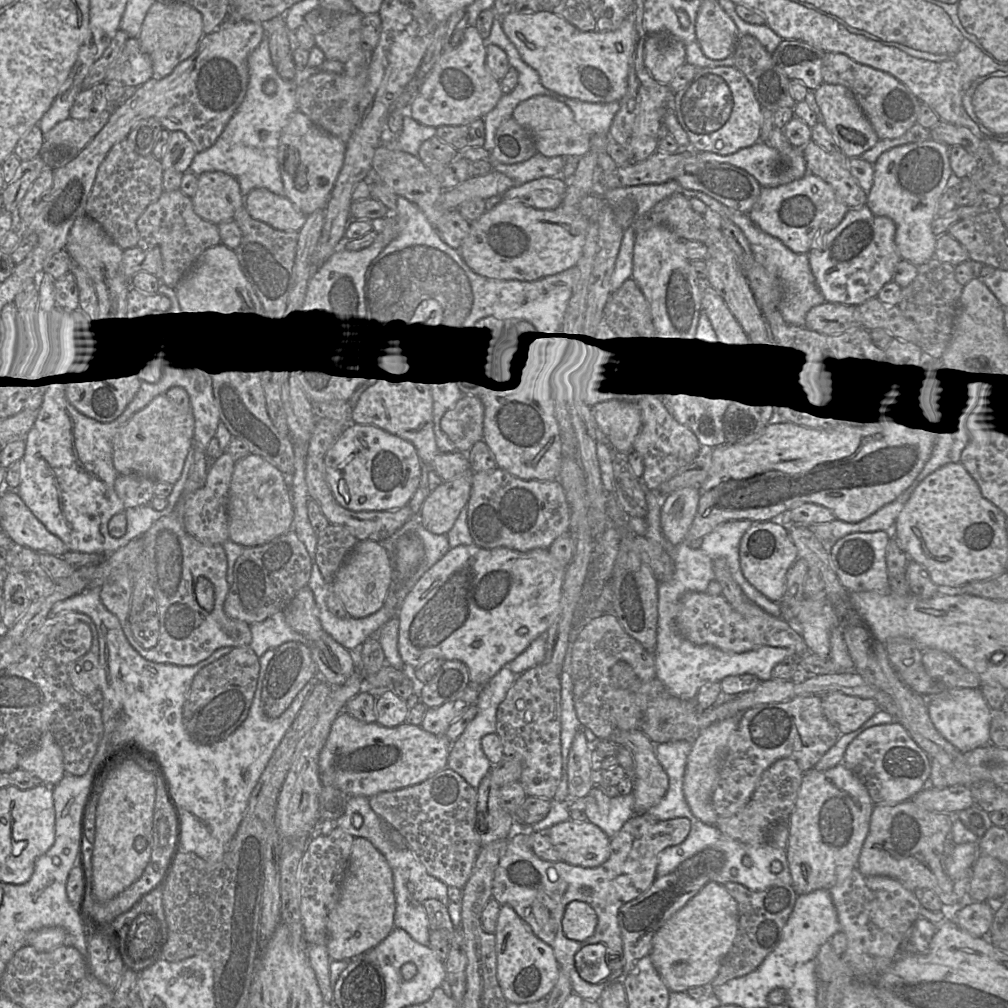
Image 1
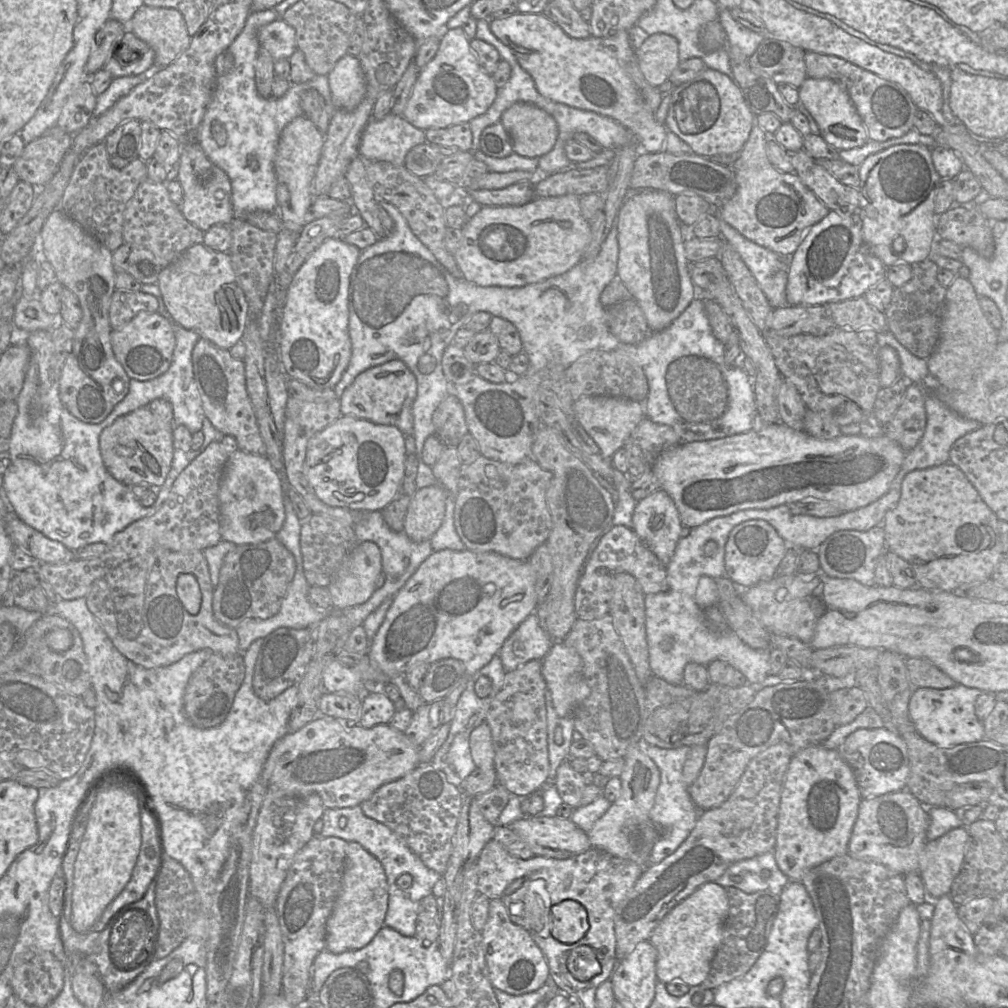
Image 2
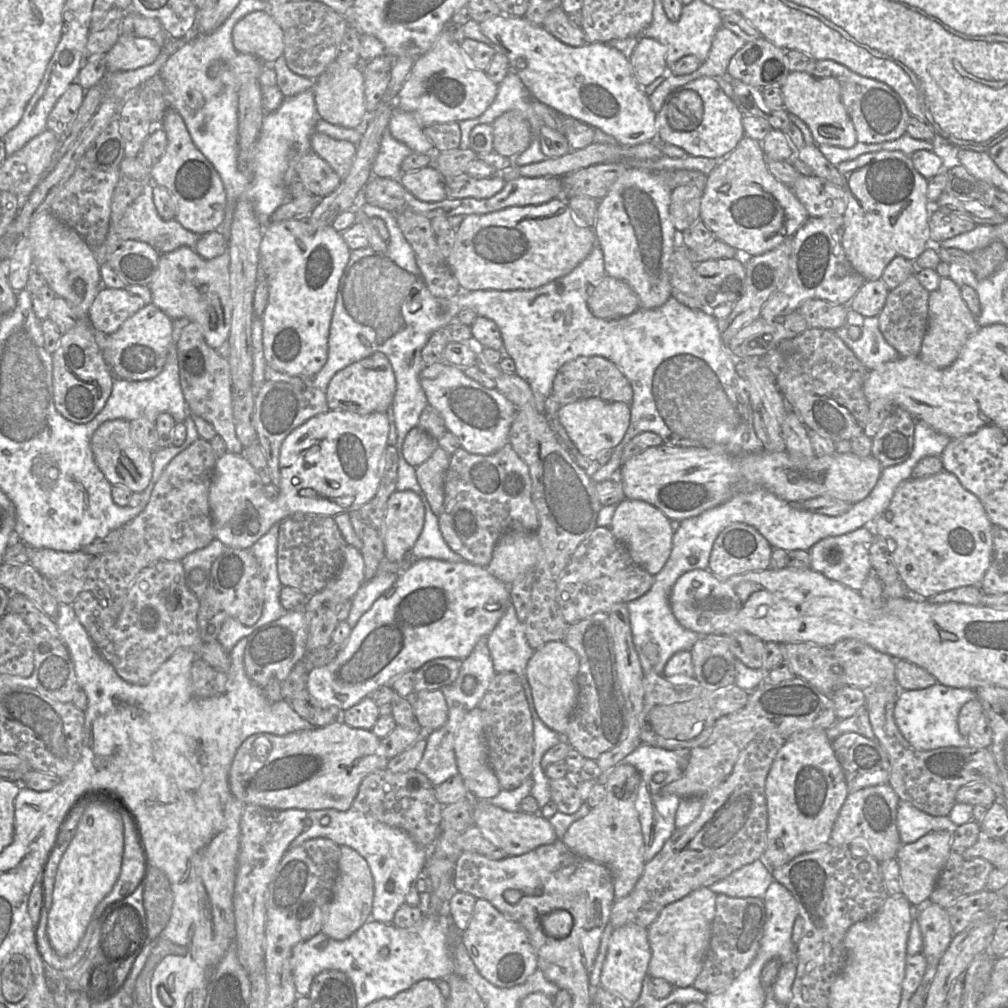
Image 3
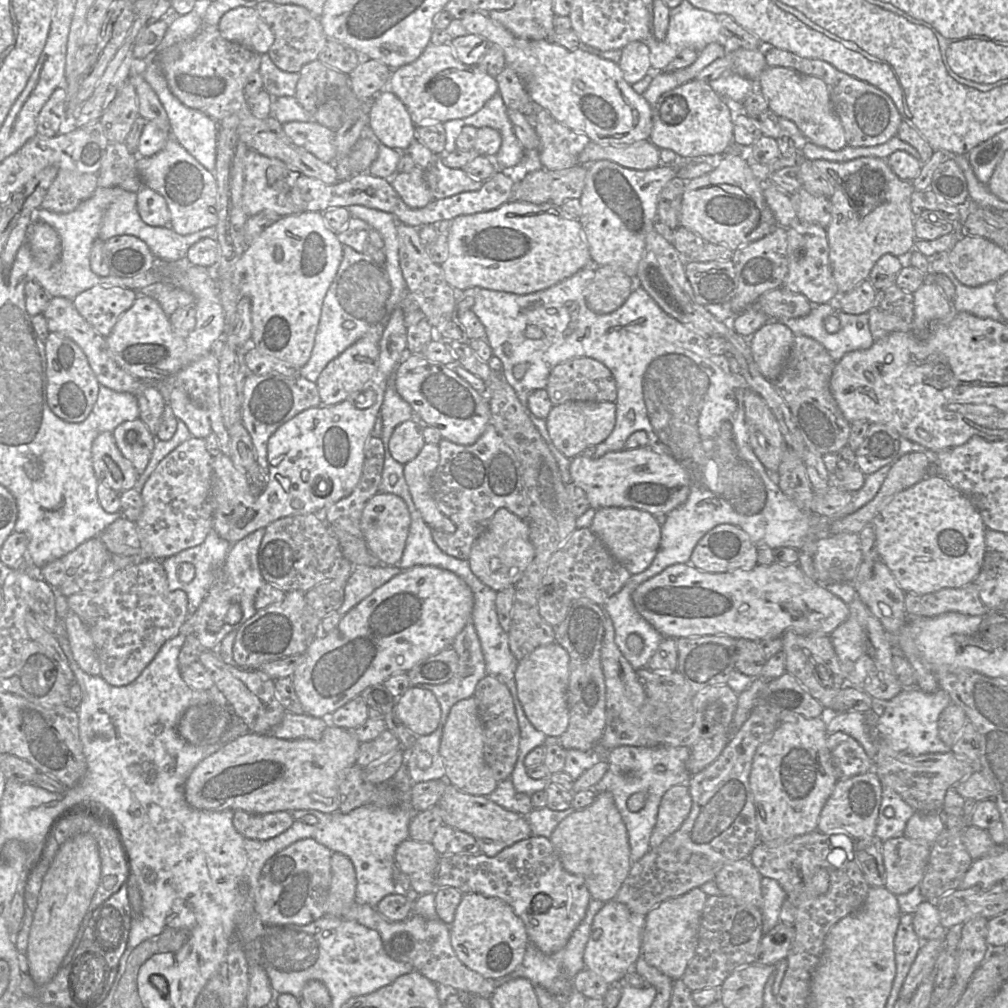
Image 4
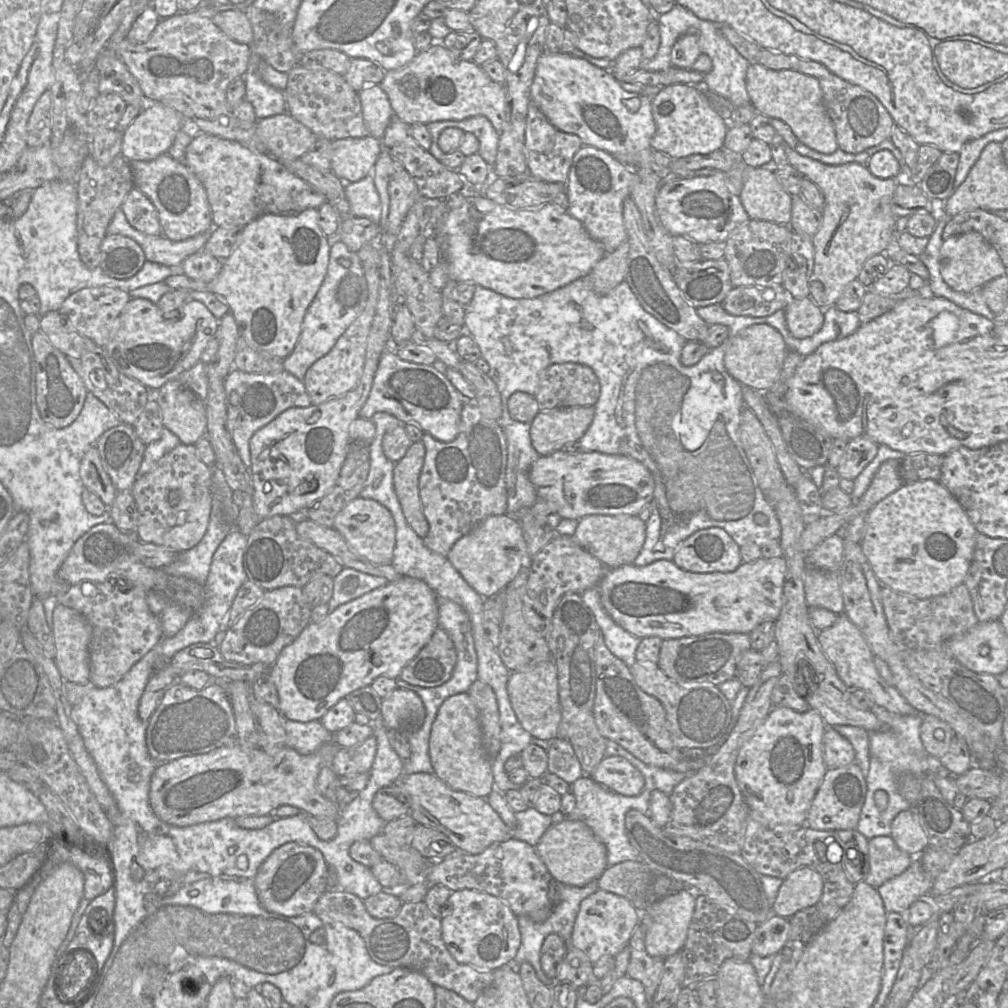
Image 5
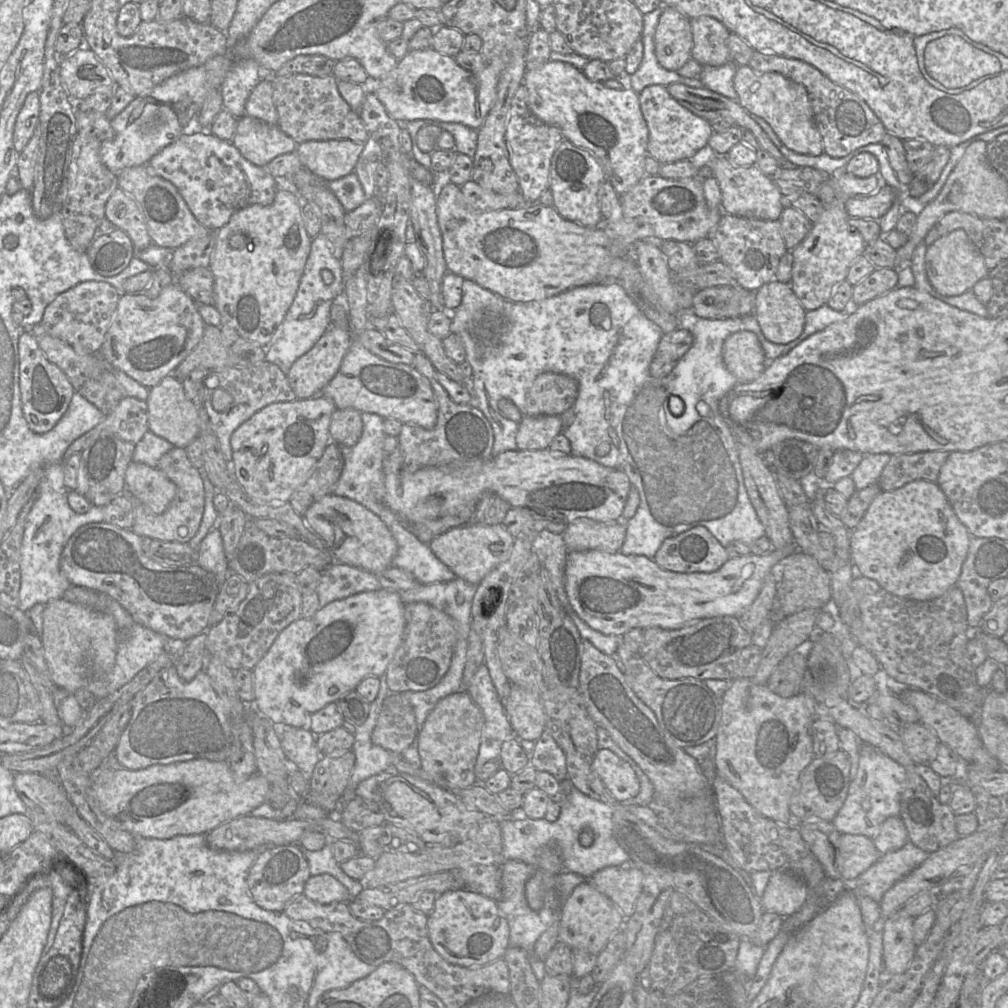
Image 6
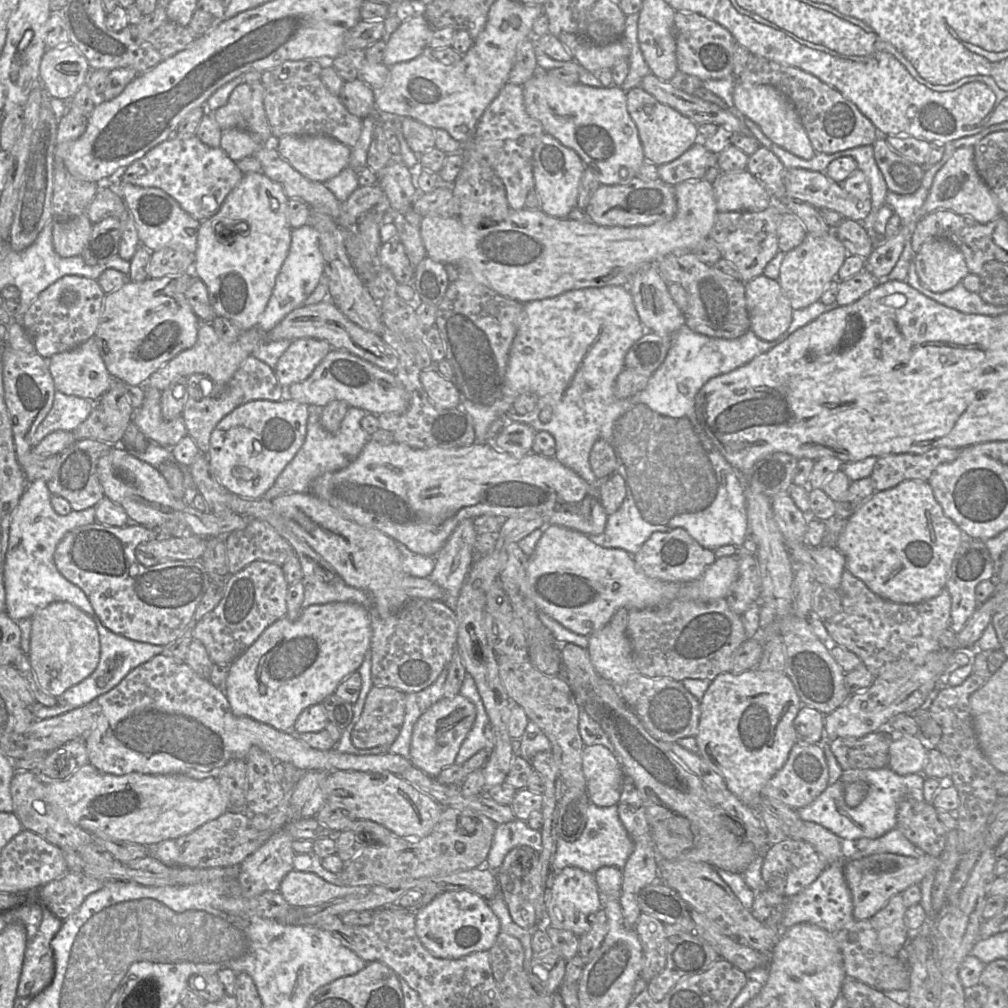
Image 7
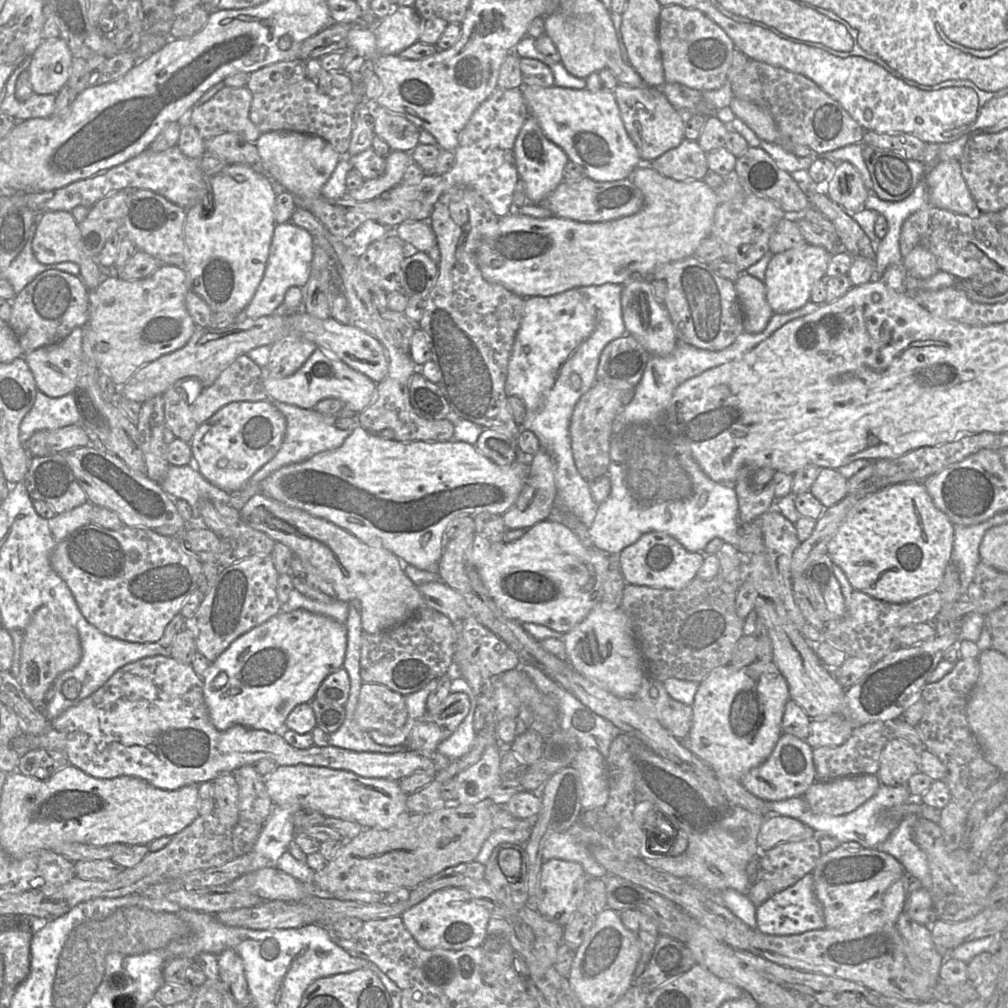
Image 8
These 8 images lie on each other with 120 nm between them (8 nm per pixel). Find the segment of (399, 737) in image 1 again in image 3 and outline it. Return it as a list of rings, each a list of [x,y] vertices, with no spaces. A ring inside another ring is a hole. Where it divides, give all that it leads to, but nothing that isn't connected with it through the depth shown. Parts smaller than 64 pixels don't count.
[[[341,720],[284,736],[258,733],[238,748],[229,772],[230,789],[245,806],[347,811],[362,780],[387,767],[389,759],[382,755],[380,742],[371,730],[352,728]]]

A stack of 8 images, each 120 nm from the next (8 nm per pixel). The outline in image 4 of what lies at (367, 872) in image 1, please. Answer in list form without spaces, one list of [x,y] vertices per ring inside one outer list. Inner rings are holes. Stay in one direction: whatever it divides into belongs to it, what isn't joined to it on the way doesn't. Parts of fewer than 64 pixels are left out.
[[[341,854],[331,857],[331,884],[325,903],[325,914],[341,918],[356,902],[356,874],[351,860]]]

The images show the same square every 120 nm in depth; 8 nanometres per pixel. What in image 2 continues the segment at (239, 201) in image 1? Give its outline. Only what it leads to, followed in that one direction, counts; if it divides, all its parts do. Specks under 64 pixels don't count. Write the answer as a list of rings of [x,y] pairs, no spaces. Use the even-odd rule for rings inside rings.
[[[181,140],[180,158],[176,180],[183,188],[180,209],[184,217],[200,230],[206,232],[213,226],[228,225],[234,218],[232,188],[227,174],[212,163],[195,140]]]

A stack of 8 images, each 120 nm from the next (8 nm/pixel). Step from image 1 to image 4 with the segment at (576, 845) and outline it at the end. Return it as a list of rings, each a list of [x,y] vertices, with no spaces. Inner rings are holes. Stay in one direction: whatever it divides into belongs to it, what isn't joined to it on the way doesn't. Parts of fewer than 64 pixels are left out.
[[[447,783],[436,806],[442,810],[445,826],[473,836],[479,844],[481,852],[488,857],[496,856],[516,842],[532,837],[531,827],[526,816],[506,810],[488,799],[487,796],[470,795],[459,791],[450,783]]]

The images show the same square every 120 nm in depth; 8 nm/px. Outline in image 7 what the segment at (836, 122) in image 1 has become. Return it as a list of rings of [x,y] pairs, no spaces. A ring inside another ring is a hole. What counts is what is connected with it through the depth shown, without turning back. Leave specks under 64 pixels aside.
[[[737,78],[733,104],[736,113],[756,123],[774,144],[805,160],[816,154],[793,103],[775,87],[745,84]]]

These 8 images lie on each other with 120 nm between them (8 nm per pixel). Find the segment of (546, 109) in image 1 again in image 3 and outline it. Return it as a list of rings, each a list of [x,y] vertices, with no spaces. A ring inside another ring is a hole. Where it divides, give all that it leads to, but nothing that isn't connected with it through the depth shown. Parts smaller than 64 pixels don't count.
[[[516,111],[504,113],[491,125],[494,152],[509,158],[523,153],[534,137],[529,122]]]

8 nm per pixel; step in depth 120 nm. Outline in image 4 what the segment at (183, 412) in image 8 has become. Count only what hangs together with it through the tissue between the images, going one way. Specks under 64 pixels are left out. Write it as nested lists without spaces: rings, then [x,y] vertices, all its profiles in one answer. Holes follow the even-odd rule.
[[[249,374],[244,383],[241,422],[249,432],[256,451],[256,462],[264,473],[269,474],[267,444],[271,435],[284,423],[300,412],[321,406],[318,388],[315,383],[298,377],[285,377],[279,374]]]

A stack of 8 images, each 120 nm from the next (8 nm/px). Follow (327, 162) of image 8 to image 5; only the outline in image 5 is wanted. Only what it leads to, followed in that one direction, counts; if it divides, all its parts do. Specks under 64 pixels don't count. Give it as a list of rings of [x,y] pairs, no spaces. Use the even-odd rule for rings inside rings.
[[[371,134],[362,138],[344,138],[332,140],[330,170],[342,181],[359,181],[371,173],[371,170],[374,167],[381,152],[381,141]]]

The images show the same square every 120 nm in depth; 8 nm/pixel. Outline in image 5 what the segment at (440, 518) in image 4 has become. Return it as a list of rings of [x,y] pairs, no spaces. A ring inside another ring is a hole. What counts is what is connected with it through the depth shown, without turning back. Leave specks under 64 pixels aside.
[[[413,441],[405,456],[395,463],[393,486],[408,525],[424,538],[429,531],[419,495],[419,476],[424,464],[425,446]]]

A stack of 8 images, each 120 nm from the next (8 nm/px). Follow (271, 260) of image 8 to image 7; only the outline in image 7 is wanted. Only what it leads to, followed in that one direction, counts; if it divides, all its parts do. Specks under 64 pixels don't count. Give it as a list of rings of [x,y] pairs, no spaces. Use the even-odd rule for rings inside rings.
[[[309,223],[295,228],[291,233],[288,255],[277,275],[270,299],[278,300],[278,309],[286,303],[288,288],[293,282],[309,280],[308,290],[320,284],[324,275],[324,259],[320,249],[319,233]]]

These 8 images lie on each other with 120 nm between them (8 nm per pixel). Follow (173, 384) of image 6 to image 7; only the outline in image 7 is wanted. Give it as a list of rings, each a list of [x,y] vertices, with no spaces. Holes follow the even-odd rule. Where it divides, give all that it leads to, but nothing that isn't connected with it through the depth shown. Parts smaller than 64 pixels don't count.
[[[145,388],[142,405],[134,411],[133,423],[148,441],[171,449],[187,436],[187,429],[181,415],[170,421],[163,418],[161,394],[157,388]]]

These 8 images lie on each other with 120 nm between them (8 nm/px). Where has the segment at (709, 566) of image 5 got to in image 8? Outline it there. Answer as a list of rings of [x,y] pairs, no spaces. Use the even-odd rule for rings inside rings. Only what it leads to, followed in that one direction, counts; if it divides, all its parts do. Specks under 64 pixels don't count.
[[[651,531],[641,535],[635,543],[623,549],[616,559],[627,584],[680,589],[696,577],[705,555],[704,552],[686,550],[682,544],[667,533]]]

